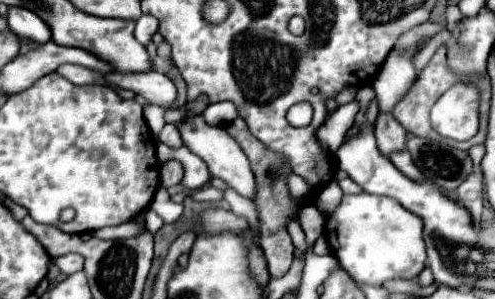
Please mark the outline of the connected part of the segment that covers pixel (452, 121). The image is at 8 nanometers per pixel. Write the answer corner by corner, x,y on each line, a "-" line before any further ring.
468,83
450,87
432,107
432,127
448,139
466,141
478,131
478,89

